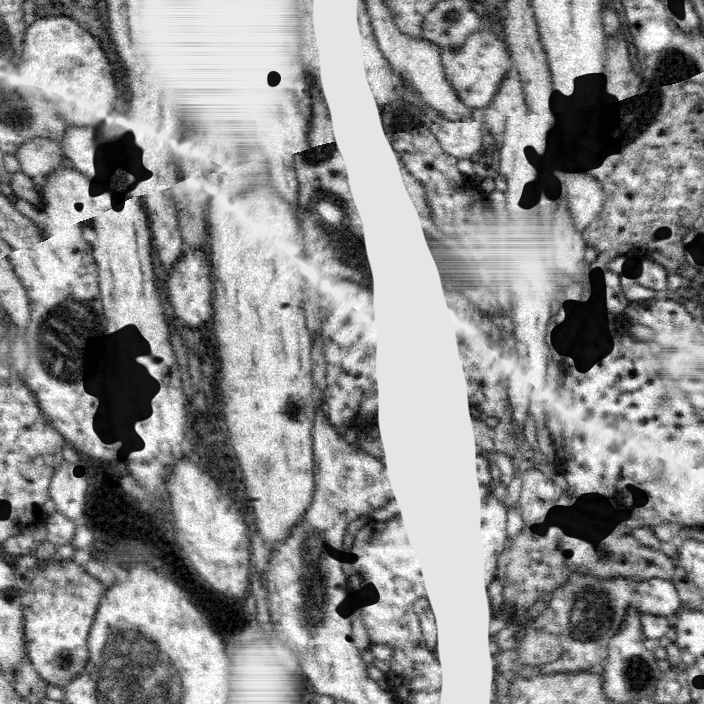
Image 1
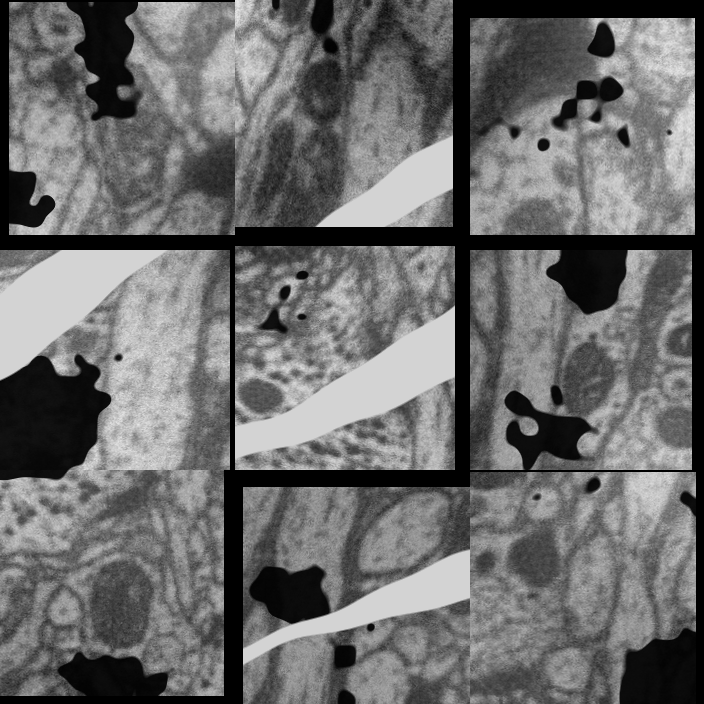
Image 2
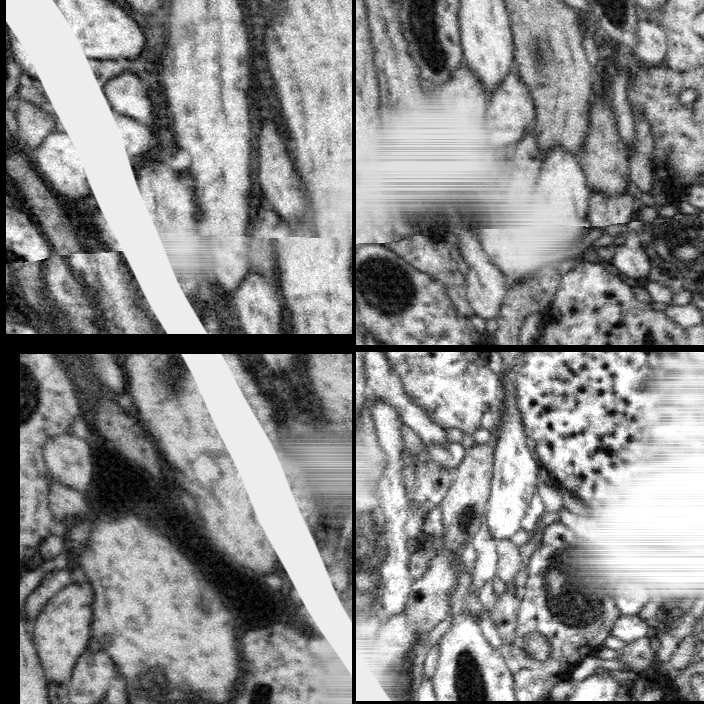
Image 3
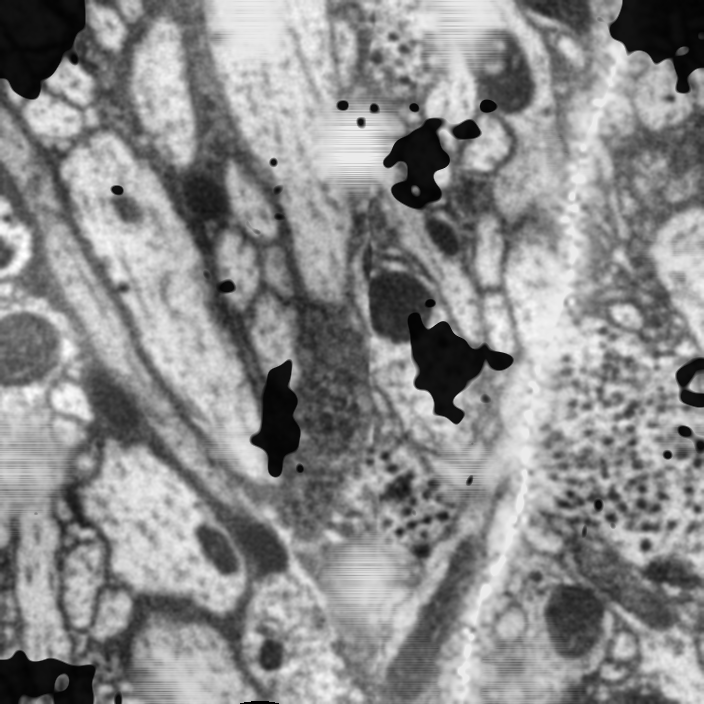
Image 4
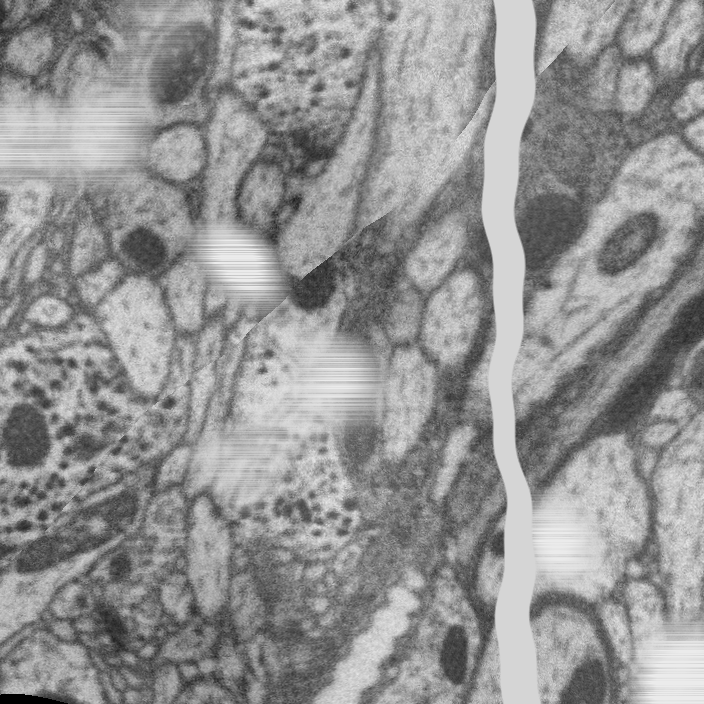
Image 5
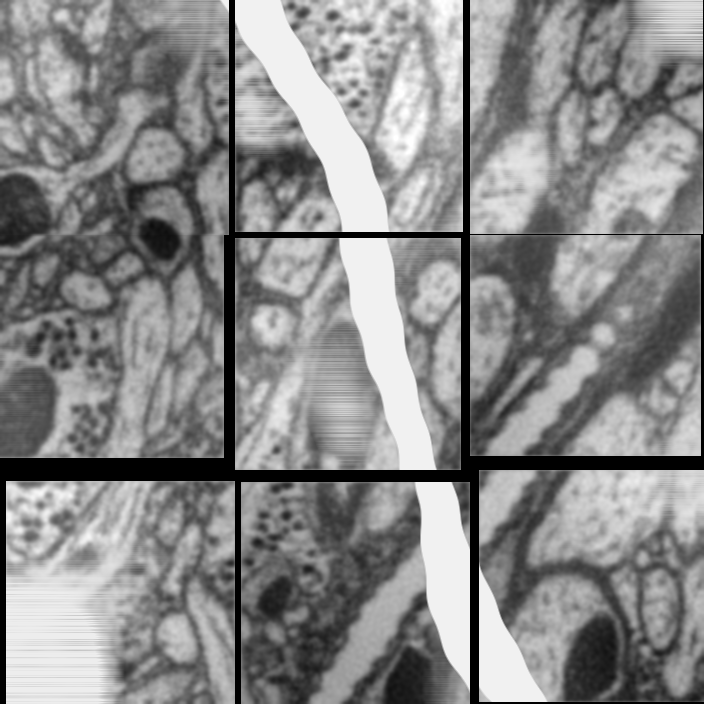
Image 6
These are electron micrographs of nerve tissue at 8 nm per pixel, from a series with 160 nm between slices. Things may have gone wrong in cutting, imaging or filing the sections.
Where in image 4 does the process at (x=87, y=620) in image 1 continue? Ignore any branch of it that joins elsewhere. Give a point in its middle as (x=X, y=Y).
(x=83, y=570)

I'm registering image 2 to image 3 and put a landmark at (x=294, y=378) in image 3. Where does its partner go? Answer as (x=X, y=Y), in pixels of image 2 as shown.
(x=195, y=416)

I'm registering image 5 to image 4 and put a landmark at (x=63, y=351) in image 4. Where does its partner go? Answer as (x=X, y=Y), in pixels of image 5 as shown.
(x=669, y=375)

